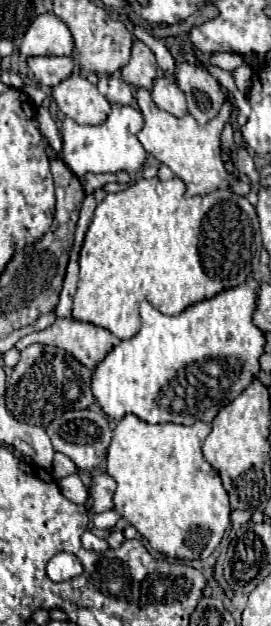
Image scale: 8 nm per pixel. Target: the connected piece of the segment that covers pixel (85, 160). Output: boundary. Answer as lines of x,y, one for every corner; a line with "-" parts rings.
112,105
108,119
98,125
78,125
72,119
64,119
62,123
62,159
78,177
86,173
118,173
128,171
136,173
146,163
146,151
138,141
138,131
144,127
144,117
136,107
118,107

